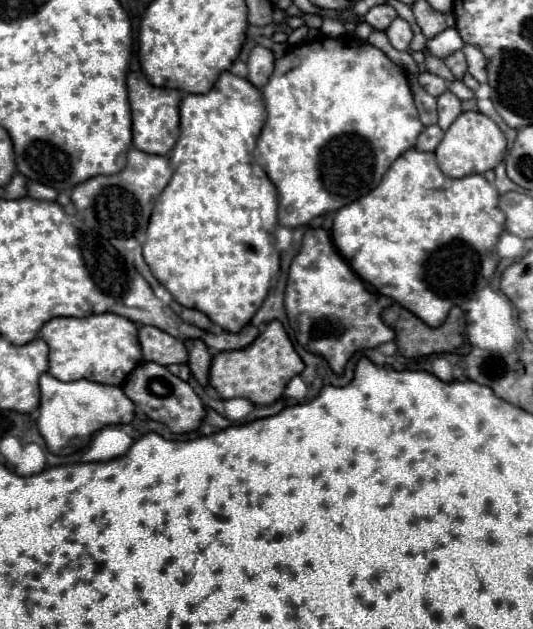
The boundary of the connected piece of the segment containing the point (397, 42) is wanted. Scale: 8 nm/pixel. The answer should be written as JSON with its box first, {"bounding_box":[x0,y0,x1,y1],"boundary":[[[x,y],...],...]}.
{"bounding_box":[385,17,413,51],"boundary":[[[395,17],[391,21],[391,25],[385,29],[385,33],[389,37],[389,43],[395,49],[399,49],[399,51],[407,51],[409,49],[409,41],[411,41],[413,33],[411,33],[411,27],[409,27],[409,23],[405,19]]]}

